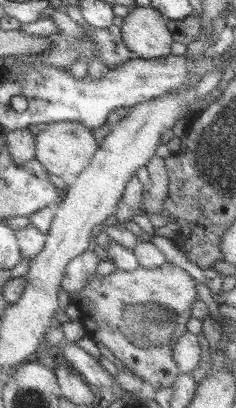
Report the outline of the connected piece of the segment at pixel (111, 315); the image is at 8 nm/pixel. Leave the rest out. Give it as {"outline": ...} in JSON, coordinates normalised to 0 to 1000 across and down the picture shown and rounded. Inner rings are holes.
{"outline":[[[720,645],[640,659],[593,650],[576,662],[500,662],[466,676],[419,676],[335,716],[322,743],[347,772],[339,787],[411,843],[466,858],[551,909],[602,922],[665,956],[737,946],[771,912],[746,887],[746,841],[792,816],[788,799],[822,775],[822,750],[847,735],[839,689],[780,657]]]}

